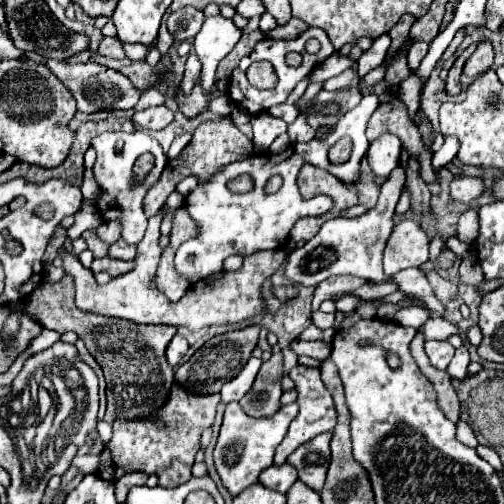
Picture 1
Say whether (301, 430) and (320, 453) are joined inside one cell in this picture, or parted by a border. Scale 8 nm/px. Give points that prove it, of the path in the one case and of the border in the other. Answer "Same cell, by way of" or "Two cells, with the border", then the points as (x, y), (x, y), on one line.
Two cells, with the border (287, 463), (287, 457), (292, 452), (295, 452), (304, 442), (309, 442), (312, 438), (324, 432), (332, 432)

